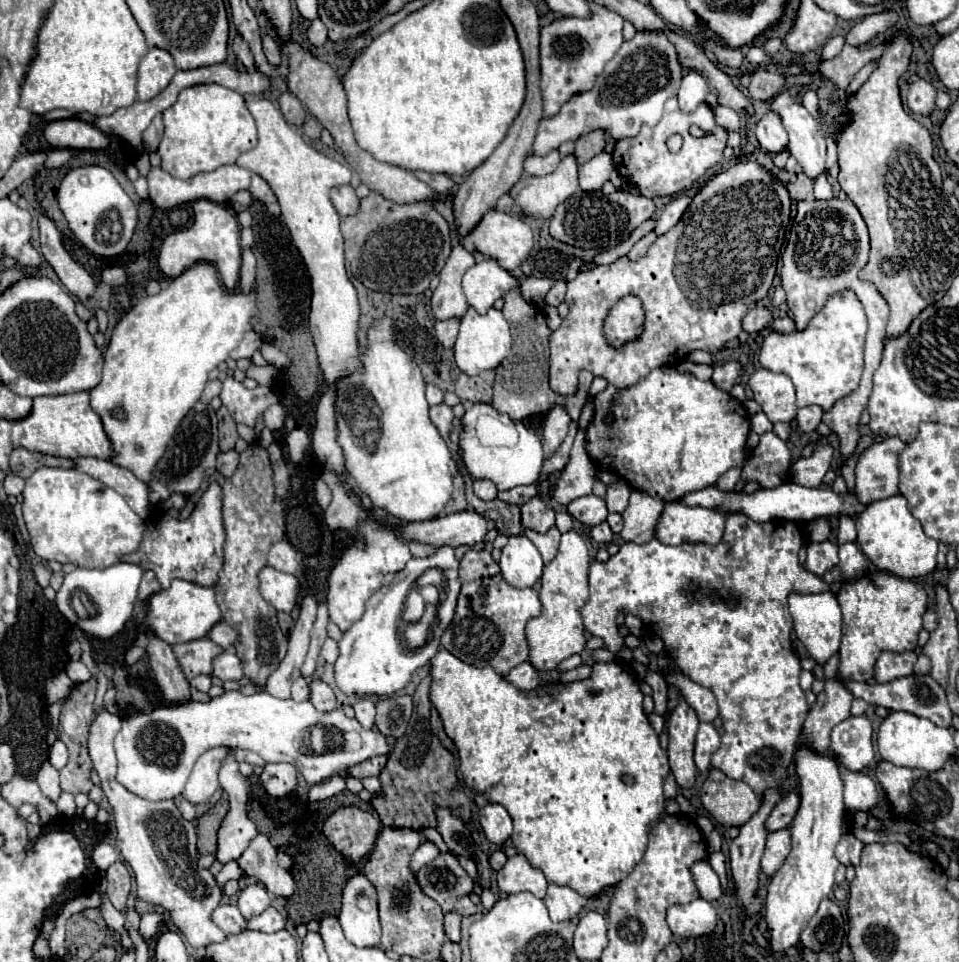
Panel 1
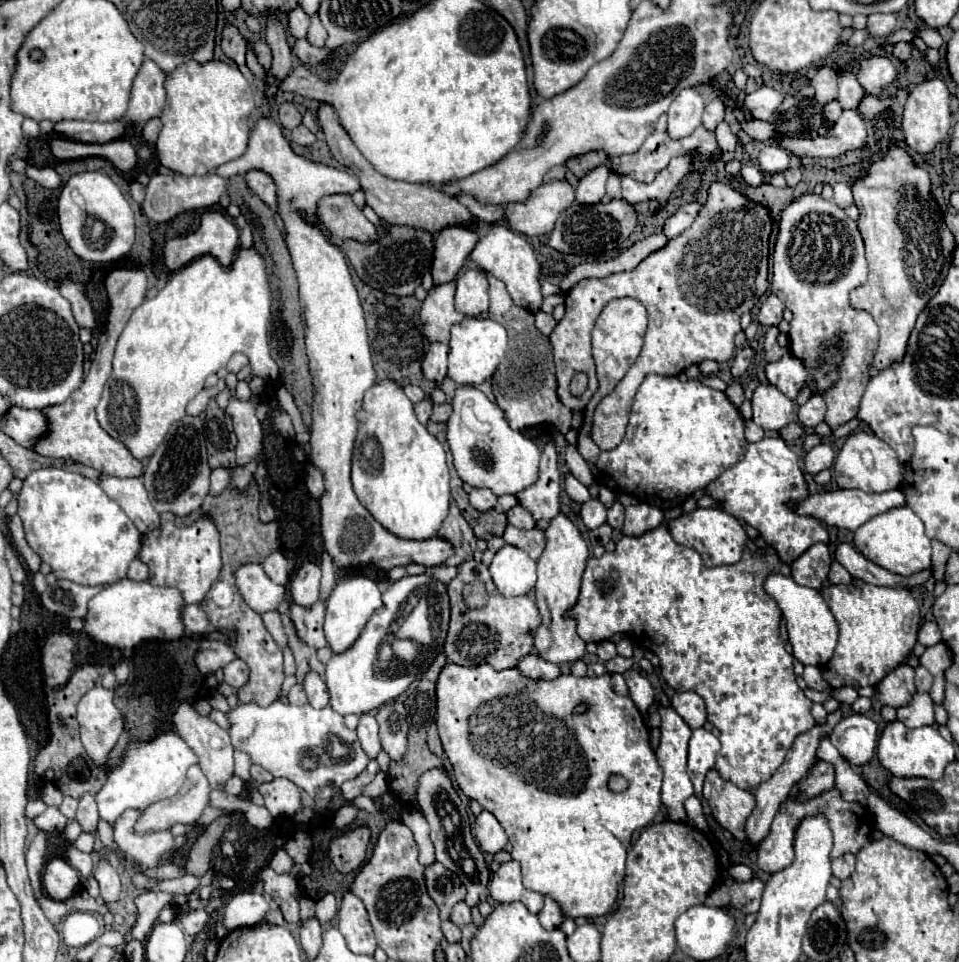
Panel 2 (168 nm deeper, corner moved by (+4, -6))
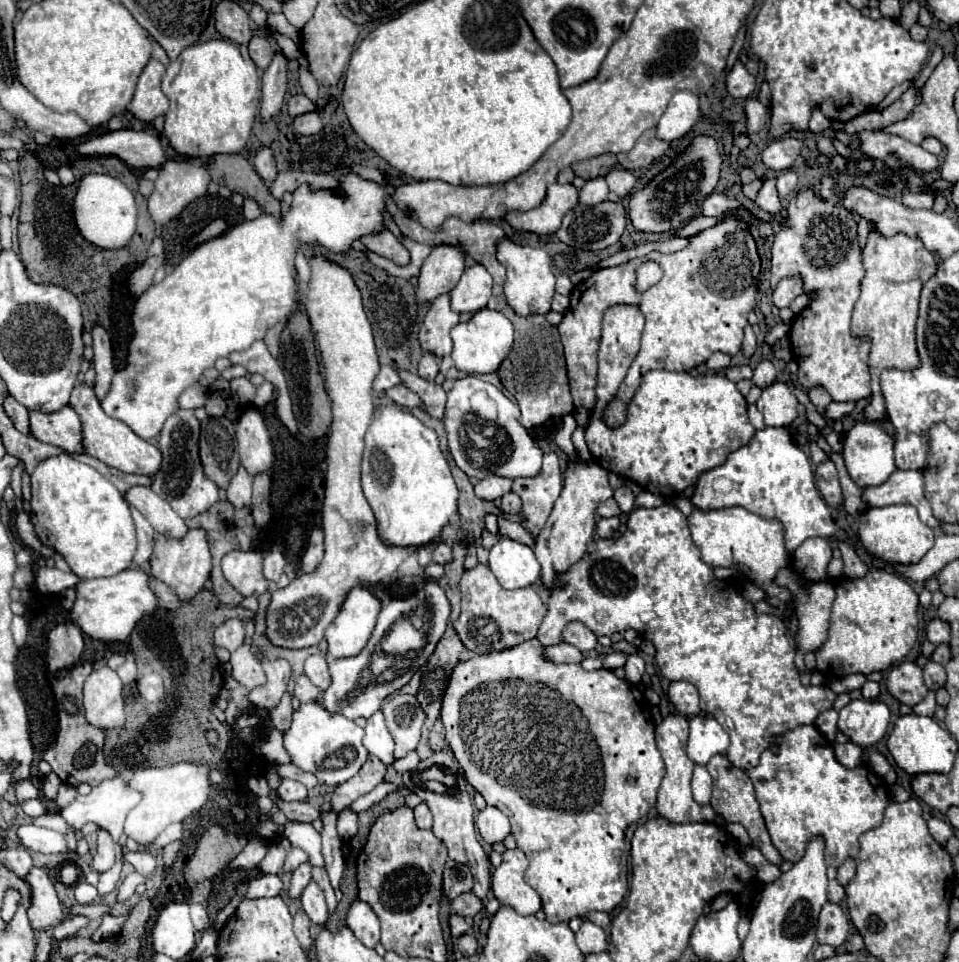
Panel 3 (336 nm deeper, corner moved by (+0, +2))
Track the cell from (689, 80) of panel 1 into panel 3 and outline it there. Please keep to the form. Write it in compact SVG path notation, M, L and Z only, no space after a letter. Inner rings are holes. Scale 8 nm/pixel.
M679 90L671 98L665 114L657 124L657 136L661 136L661 140L667 142L683 138L699 122L699 116L701 116L699 96L693 94L691 90Z

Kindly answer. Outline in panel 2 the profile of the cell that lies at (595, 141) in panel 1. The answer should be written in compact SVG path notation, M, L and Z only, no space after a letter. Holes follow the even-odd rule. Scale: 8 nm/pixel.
M589 152L589 154L585 154L585 156L571 158L571 160L567 160L565 166L567 166L577 178L581 178L581 176L589 174L593 168L601 166L601 164L607 164L607 154L605 154L605 152Z

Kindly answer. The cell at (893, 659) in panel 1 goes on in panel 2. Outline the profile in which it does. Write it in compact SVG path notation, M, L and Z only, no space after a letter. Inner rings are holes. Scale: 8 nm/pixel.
M907 664L897 666L893 672L889 672L881 684L879 684L879 702L893 706L893 708L901 708L905 704L909 704L909 700L915 694L915 684L913 684L913 676L915 670Z

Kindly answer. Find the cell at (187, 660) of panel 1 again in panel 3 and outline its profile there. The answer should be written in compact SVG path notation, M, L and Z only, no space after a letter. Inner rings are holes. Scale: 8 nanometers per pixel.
M227 620L215 630L215 646L235 652L245 638L245 624L241 620Z

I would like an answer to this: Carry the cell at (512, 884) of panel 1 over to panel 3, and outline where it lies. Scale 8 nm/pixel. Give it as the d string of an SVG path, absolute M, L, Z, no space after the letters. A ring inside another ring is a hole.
M519 848L507 850L501 866L493 872L493 894L501 904L515 908L519 914L535 914L541 908L541 898L523 880L525 868L525 854Z

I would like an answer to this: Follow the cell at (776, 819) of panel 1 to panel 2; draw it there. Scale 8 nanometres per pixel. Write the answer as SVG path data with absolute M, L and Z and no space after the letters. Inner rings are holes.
M817 762L811 772L799 782L801 788L801 800L813 798L825 790L831 790L835 786L835 768L829 762Z

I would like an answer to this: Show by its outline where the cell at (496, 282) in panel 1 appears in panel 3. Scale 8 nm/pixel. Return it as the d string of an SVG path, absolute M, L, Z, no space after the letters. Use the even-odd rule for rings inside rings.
M473 264L465 268L461 280L451 290L451 308L455 312L477 312L487 306L491 298L493 280L491 274L481 266Z

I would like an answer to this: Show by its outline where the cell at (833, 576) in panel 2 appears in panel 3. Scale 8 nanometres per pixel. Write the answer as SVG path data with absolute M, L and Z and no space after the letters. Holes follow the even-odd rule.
M841 542L839 550L841 550L841 556L843 556L843 574L847 578L861 578L861 576L867 574L869 566L857 556L857 552L851 546Z

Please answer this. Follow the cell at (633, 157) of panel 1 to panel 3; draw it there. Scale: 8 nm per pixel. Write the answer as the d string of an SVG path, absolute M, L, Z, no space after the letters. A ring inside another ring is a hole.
M653 126L643 132L643 136L637 140L637 144L629 152L617 154L617 160L625 170L643 170L653 160L661 158L669 148L671 144L657 138L657 128Z

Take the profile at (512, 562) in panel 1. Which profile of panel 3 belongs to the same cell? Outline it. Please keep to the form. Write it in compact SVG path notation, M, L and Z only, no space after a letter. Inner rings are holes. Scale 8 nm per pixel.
M501 538L489 552L489 568L507 590L531 586L539 578L539 562L533 550L521 542Z

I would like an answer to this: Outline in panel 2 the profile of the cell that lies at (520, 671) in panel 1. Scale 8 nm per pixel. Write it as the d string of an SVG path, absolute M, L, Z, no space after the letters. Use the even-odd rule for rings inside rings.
M537 654L525 656L525 658L519 662L519 670L521 670L525 676L533 678L533 680L539 680L539 678L543 678L543 680L553 680L553 678L557 678L557 676L561 674L561 666L559 666L559 664L547 662L547 660L543 660L541 656L537 656Z

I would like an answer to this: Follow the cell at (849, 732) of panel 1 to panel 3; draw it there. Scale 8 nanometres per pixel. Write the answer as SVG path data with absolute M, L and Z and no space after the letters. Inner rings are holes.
M851 700L839 712L839 730L857 746L871 748L877 744L889 726L891 712L877 700Z

